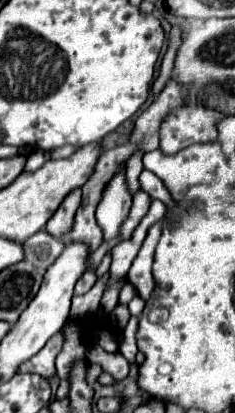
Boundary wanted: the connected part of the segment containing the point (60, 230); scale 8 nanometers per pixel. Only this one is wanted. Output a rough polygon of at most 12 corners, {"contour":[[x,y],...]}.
{"contour":[[73,190],[51,216],[45,232],[57,240],[73,228],[81,190]]}

